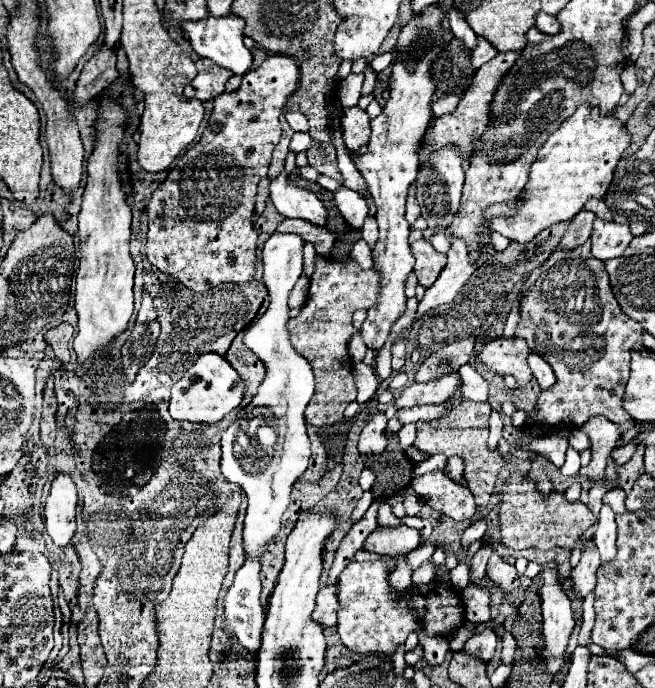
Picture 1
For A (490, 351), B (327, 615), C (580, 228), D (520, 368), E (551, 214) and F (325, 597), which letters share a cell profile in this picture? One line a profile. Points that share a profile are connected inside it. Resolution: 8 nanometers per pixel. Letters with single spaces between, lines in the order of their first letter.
A D
B F
C
E

